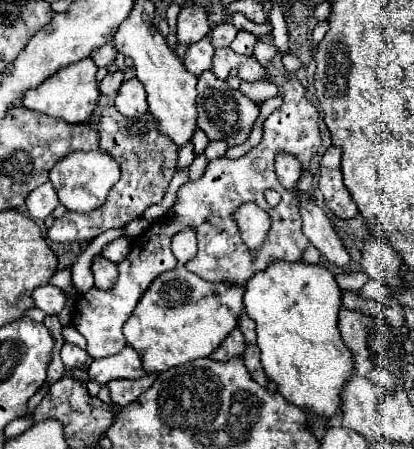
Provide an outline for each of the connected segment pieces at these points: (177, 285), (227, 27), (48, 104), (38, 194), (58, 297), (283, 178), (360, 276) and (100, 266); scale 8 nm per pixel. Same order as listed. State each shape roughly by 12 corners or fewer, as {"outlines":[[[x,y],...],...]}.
{"outlines":[[[184,265],[158,275],[124,325],[146,373],[210,357],[244,287]],[[220,23],[208,37],[214,47],[228,47],[238,30],[231,23]],[[92,59],[26,91],[22,105],[84,123],[98,99]],[[50,181],[26,199],[32,219],[46,219],[58,197]],[[54,285],[36,287],[32,299],[38,309],[58,315],[66,303]],[[278,153],[274,167],[280,183],[294,191],[300,161],[290,153]],[[364,271],[338,273],[338,283],[358,291],[368,281]],[[96,255],[92,275],[96,287],[110,289],[118,279],[116,263]]]}

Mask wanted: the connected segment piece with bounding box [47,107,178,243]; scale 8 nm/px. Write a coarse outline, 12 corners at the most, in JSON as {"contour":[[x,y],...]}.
{"contour":[[102,109],[100,149],[122,169],[106,203],[66,211],[54,242],[90,241],[126,227],[160,203],[178,147],[136,121]]}

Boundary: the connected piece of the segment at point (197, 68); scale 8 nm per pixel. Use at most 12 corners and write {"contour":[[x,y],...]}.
{"contour":[[210,39],[188,47],[182,63],[200,75],[212,67]]}

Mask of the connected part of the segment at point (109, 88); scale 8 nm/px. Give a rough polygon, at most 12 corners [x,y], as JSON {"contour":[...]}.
{"contour":[[124,71],[108,73],[100,83],[102,95],[116,95],[124,81]]}

